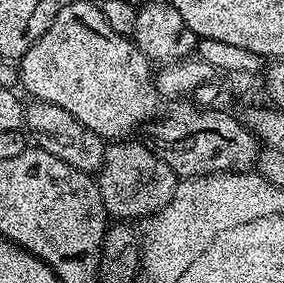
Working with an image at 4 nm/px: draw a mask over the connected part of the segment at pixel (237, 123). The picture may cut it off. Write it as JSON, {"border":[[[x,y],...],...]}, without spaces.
{"border":[[[192,102],[180,104],[165,120],[156,118],[147,125],[147,143],[153,152],[170,166],[170,170],[176,172],[177,177],[191,178],[193,176],[213,176],[219,172],[243,172],[255,165],[258,155],[258,139],[247,126],[243,119],[231,116],[228,112],[216,112],[215,107],[197,107]]]}

